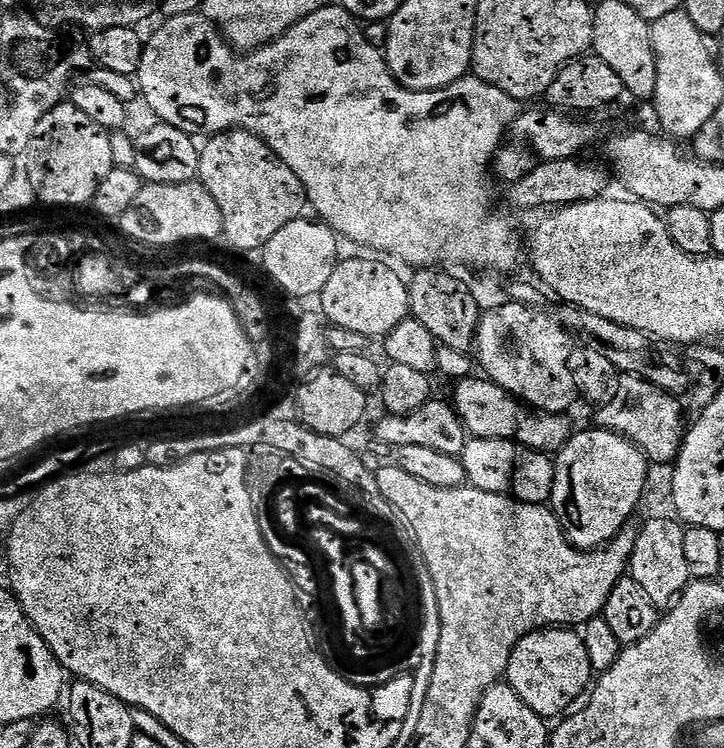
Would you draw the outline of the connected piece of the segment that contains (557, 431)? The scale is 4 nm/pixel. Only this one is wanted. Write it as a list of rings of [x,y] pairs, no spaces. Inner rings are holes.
[[[465,378],[455,381],[456,387],[456,404],[454,403],[454,411],[460,417],[463,431],[469,437],[478,440],[515,440],[517,444],[521,444],[523,448],[532,448],[535,452],[545,454],[555,454],[564,447],[564,443],[574,435],[574,427],[564,414],[537,414],[535,411],[529,410],[517,397],[508,392],[505,388],[499,386],[492,380],[487,378],[479,378],[480,380],[471,380]]]

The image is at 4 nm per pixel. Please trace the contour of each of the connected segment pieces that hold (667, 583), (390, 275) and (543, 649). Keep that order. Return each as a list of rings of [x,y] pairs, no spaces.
[[[679,519],[648,520],[636,533],[630,561],[630,578],[646,590],[646,598],[654,602],[658,610],[668,610],[679,601],[692,580],[690,562],[686,562],[684,545],[685,525]]]
[[[380,258],[372,259],[376,260],[341,259],[334,274],[330,274],[330,282],[326,282],[326,286],[320,291],[318,303],[321,304],[319,307],[323,318],[329,325],[342,330],[354,330],[354,334],[384,338],[394,330],[394,326],[409,319],[410,288],[406,280],[391,268],[391,263]]]
[[[548,626],[523,636],[512,647],[506,683],[516,691],[518,698],[522,698],[522,702],[526,702],[526,706],[530,706],[530,710],[534,710],[534,714],[545,718],[563,717],[573,707],[571,704],[589,691],[593,680],[590,654],[586,654],[584,637],[579,631]]]

